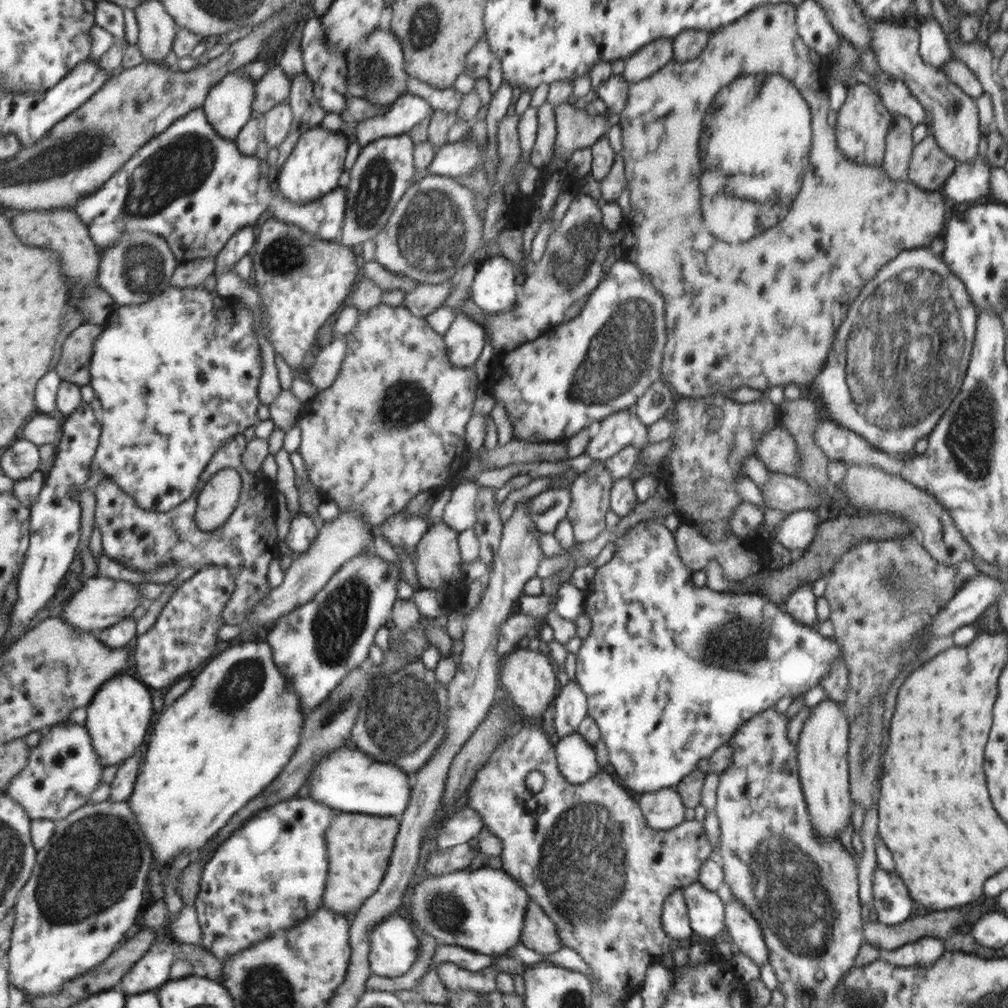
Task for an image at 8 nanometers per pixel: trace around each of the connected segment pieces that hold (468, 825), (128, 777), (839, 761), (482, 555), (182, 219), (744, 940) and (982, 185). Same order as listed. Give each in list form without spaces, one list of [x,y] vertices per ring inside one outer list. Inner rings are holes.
[[[466,807],[443,819],[441,825],[435,827],[437,849],[445,849],[477,836],[483,827],[483,820],[475,810]]]
[[[140,749],[118,768],[111,782],[109,802],[125,802],[130,798],[137,784],[144,752],[144,749]]]
[[[824,698],[809,708],[809,716],[801,727],[797,740],[797,762],[801,765],[800,779],[805,802],[808,805],[809,821],[821,837],[837,838],[851,820],[852,794],[847,794],[847,720],[835,701]]]
[[[479,486],[475,498],[475,524],[472,529],[477,537],[479,560],[485,563],[485,570],[491,571],[491,563],[498,545],[500,544],[503,523],[499,518],[499,505],[495,499],[494,488]]]
[[[200,107],[149,141],[97,192],[79,198],[73,210],[89,227],[101,251],[116,246],[124,232],[148,231],[169,240],[172,251],[182,263],[217,256],[239,230],[262,220],[267,212],[277,215],[277,218],[285,218],[291,225],[299,226],[301,231],[314,235],[319,241],[334,241],[340,236],[347,217],[347,187],[337,187],[332,193],[309,204],[293,204],[285,196],[275,196],[273,186],[267,182],[265,174],[261,176],[261,172],[260,159],[243,154],[235,141],[224,140]]]
[[[733,896],[725,904],[724,922],[735,952],[742,952],[757,966],[763,965],[767,961],[767,949],[763,942],[760,924]]]
[[[977,158],[957,166],[956,172],[939,188],[945,200],[958,205],[960,202],[972,201],[989,194],[988,179],[991,168],[985,161],[984,158]]]

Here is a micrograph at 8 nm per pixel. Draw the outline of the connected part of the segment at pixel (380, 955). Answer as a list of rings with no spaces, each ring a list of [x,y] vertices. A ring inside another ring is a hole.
[[[393,913],[377,921],[369,931],[367,962],[370,973],[397,977],[405,974],[415,960],[419,942],[415,940],[407,920]]]

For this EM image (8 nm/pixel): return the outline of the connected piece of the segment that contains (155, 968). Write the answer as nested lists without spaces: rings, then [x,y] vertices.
[[[166,935],[161,940],[153,942],[151,950],[125,976],[121,989],[127,996],[159,990],[170,980],[171,968],[177,959],[189,959],[195,965],[205,968],[209,979],[215,981],[223,980],[223,959],[217,958],[203,945],[187,944],[187,942],[178,941],[175,937]]]

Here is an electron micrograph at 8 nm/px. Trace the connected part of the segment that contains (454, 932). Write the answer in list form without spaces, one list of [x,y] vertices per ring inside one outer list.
[[[483,866],[442,875],[424,875],[411,888],[409,914],[418,930],[431,934],[438,944],[457,945],[479,954],[501,954],[509,950],[524,928],[528,894],[506,871]]]

